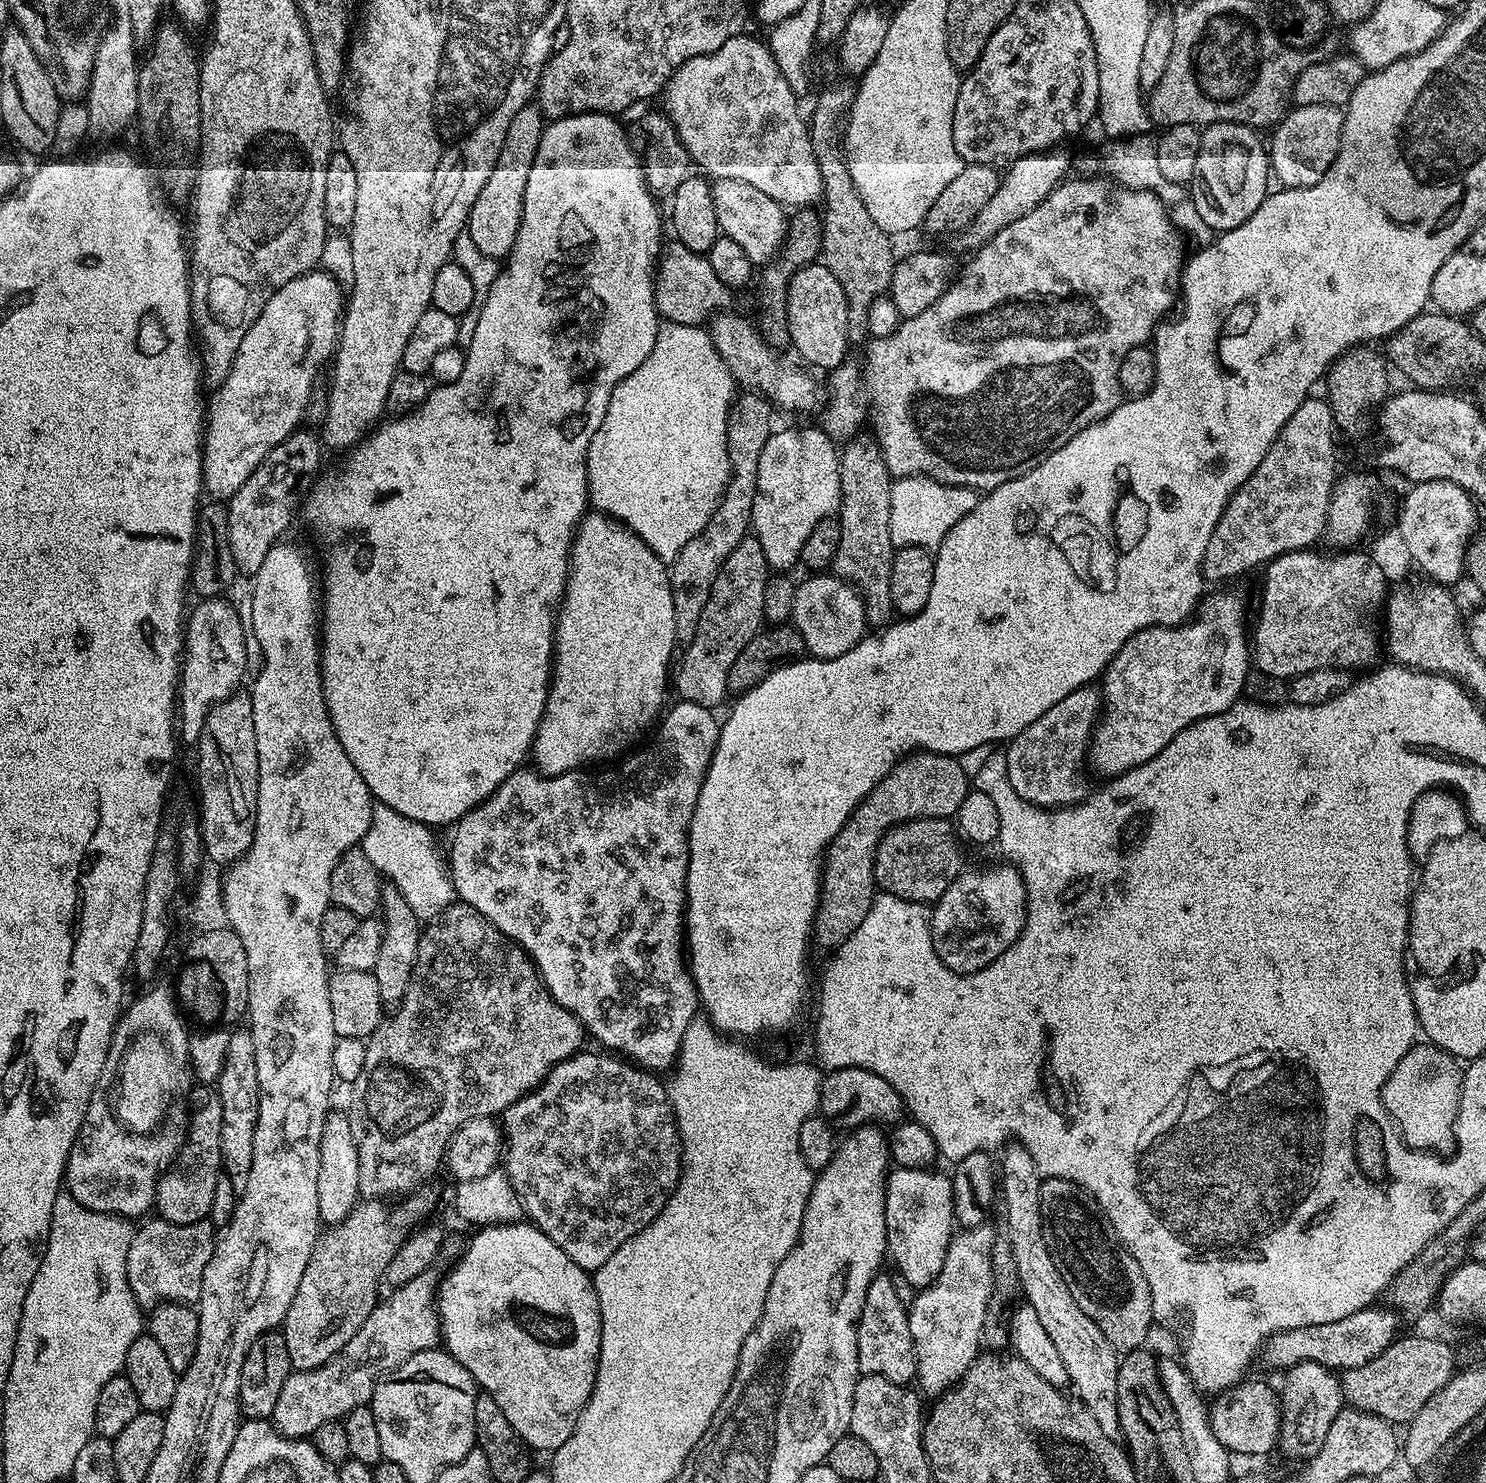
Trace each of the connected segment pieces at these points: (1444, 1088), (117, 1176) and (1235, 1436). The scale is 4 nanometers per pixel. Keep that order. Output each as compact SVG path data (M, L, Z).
M1431 1042L1423 1043L1417 1043L1405 1051L1402 1058L1403 1064L1401 1064L1396 1075L1390 1074L1380 1097L1385 1110L1388 1112L1388 1117L1395 1124L1396 1131L1399 1132L1401 1138L1406 1140L1407 1146L1419 1145L1420 1150L1423 1150L1424 1147L1435 1150L1437 1148L1448 1148L1448 1145L1456 1141L1456 1115L1460 1109L1462 1072L1459 1067L1456 1069L1457 1061L1448 1053L1443 1052Z
M86 1120L76 1135L74 1146L68 1155L64 1167L64 1184L70 1189L72 1197L86 1210L109 1212L112 1216L125 1218L147 1217L153 1211L156 1202L156 1184L164 1171L161 1164L156 1164L156 1152L148 1148L148 1144L140 1144L140 1140L128 1140L128 1136L120 1136L120 1132L96 1132L96 1120Z
M1245 1379L1215 1397L1216 1401L1211 1401L1208 1413L1208 1422L1214 1430L1214 1438L1222 1442L1222 1446L1228 1448L1229 1453L1240 1456L1264 1456L1271 1448L1277 1447L1280 1438L1280 1398L1277 1389L1271 1388L1264 1380Z

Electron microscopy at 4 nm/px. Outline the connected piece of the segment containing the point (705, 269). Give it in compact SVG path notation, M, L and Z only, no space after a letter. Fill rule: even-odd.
M675 242L663 245L656 269L656 308L669 324L704 326L717 314L729 307L733 289L728 288L718 278L707 255L686 250L686 246Z

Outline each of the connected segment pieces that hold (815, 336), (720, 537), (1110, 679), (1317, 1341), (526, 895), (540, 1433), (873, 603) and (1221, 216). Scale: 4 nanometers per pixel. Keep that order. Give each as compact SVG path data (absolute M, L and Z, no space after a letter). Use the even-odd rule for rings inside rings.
M823 262L806 264L788 279L786 310L791 347L796 347L797 354L801 356L799 359L805 365L813 369L835 370L845 363L847 356L844 355L850 349L848 303L842 294L842 286L838 286L838 278L834 278L834 274Z
M759 394L744 395L733 403L732 411L728 414L728 457L732 473L720 495L720 504L714 514L710 514L702 531L690 538L690 542L686 542L686 546L682 546L682 550L670 561L668 581L674 598L674 630L677 641L684 646L690 643L698 630L698 618L706 606L706 598L710 598L718 570L726 558L730 558L734 546L738 546L738 542L742 542L750 532L758 458L762 454L762 446L766 446L768 437L774 431L774 425L771 424L774 408Z
M1240 592L1205 595L1192 619L1174 628L1143 628L1135 632L1104 670L1102 719L1092 733L1091 767L1093 764L1104 778L1115 778L1150 762L1182 730L1202 718L1222 714L1237 703L1251 664L1250 616L1244 613L1244 596Z
M1369 1306L1350 1314L1350 1318L1338 1318L1338 1322L1277 1332L1266 1344L1268 1364L1279 1370L1290 1369L1302 1362L1318 1362L1333 1370L1366 1366L1366 1362L1378 1358L1378 1354L1382 1354L1397 1339L1396 1320L1395 1311L1384 1306Z
M680 700L672 709L670 708L663 713L662 719L659 721L660 729L658 729L659 724L655 729L657 732L656 737L652 740L652 745L642 749L637 756L630 757L628 764L614 769L613 772L573 770L557 776L546 776L535 770L527 772L527 767L524 766L517 768L516 771L509 774L506 782L502 782L502 786L498 786L498 790L494 790L494 794L490 794L490 798L483 800L477 808L472 808L462 819L456 821L454 825L456 833L452 836L452 862L450 858L450 877L455 888L455 895L463 903L478 910L480 916L487 918L513 944L524 949L524 953L531 958L536 973L540 975L540 982L544 985L545 990L554 998L554 1002L558 1002L563 1008L577 1016L580 1025L591 1039L593 1036L598 1043L608 1047L605 1049L635 1062L644 1070L671 1069L675 1065L676 1055L680 1053L680 1043L690 1022L697 1019L698 1016L696 984L692 981L690 969L686 963L686 929L684 926L684 909L688 899L686 890L688 827L692 821L694 806L698 802L698 794L702 790L708 763L712 760L716 743L720 737L721 725L721 721L716 720L717 713L713 709L698 706L689 700ZM648 920L662 920L660 930L666 928L668 932L666 930L654 932L654 928L646 928ZM644 942L664 942L664 944L658 944L656 950L652 952L652 958L648 958L648 946Z
M517 1222L515 1224L494 1224L491 1226L481 1227L472 1236L472 1241L464 1248L464 1253L460 1256L460 1261L449 1270L445 1276L442 1276L442 1283L438 1288L438 1311L440 1314L440 1334L442 1337L443 1347L476 1380L477 1385L487 1395L498 1402L498 1410L506 1414L506 1422L514 1426L514 1430L521 1436L529 1449L537 1453L545 1452L551 1454L556 1451L570 1434L574 1434L574 1426L578 1422L580 1412L586 1406L586 1402L592 1393L592 1387L596 1381L596 1363L600 1353L600 1311L598 1310L598 1300L596 1298L596 1286L593 1277L580 1268L542 1230L531 1222Z
M857 435L847 441L846 475L840 486L838 523L840 541L831 571L852 585L864 600L864 619L880 630L893 619L890 598L890 570L894 545L890 538L890 494L894 477L889 474L879 443L871 435Z
M1209 124L1201 131L1200 149L1198 150L1198 173L1199 183L1208 187L1208 196L1196 196L1192 204L1200 215L1200 220L1208 228L1213 228L1213 233L1229 232L1254 214L1258 206L1262 206L1265 196L1269 195L1268 180L1270 181L1270 156L1266 151L1266 144L1259 140L1257 133L1245 124Z

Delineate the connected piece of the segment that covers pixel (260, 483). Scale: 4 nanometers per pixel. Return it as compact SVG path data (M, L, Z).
M297 430L292 435L286 437L270 454L266 454L264 461L242 482L242 486L227 501L228 509L228 529L230 530L230 552L234 554L236 571L241 577L255 577L258 566L266 562L266 554L275 544L281 543L284 531L292 524L292 515L301 511L306 497L311 493L314 485L317 483L316 475L320 472L320 448L322 449L322 440L319 435L312 432Z

